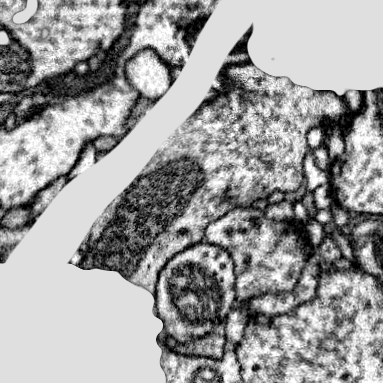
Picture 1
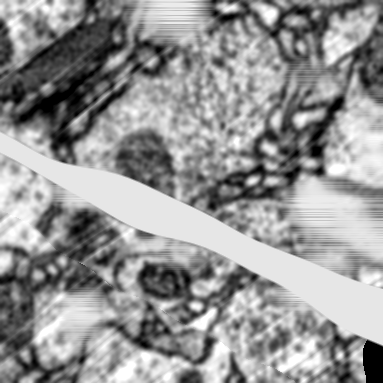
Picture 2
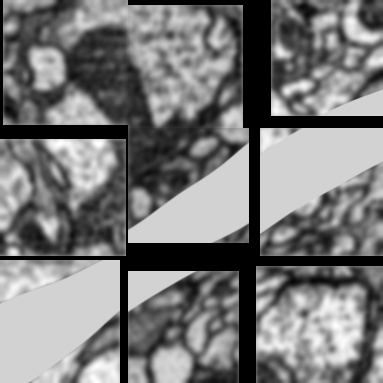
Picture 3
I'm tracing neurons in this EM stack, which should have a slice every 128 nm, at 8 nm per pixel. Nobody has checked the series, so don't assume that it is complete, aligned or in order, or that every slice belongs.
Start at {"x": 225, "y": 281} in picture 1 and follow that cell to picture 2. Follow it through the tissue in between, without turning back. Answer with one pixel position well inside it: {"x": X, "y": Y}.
{"x": 152, "y": 283}

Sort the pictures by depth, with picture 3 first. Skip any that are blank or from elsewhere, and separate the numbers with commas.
3, 2, 1

